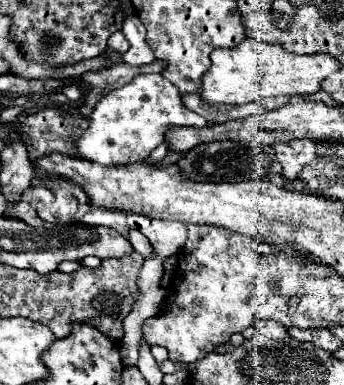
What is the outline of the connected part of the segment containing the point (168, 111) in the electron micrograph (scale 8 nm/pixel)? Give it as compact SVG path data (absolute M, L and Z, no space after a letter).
M139 74L129 84L105 94L95 106L89 128L75 140L77 152L81 158L103 166L141 162L163 142L165 128L171 124L203 128L207 120L183 106L179 90L163 74Z

